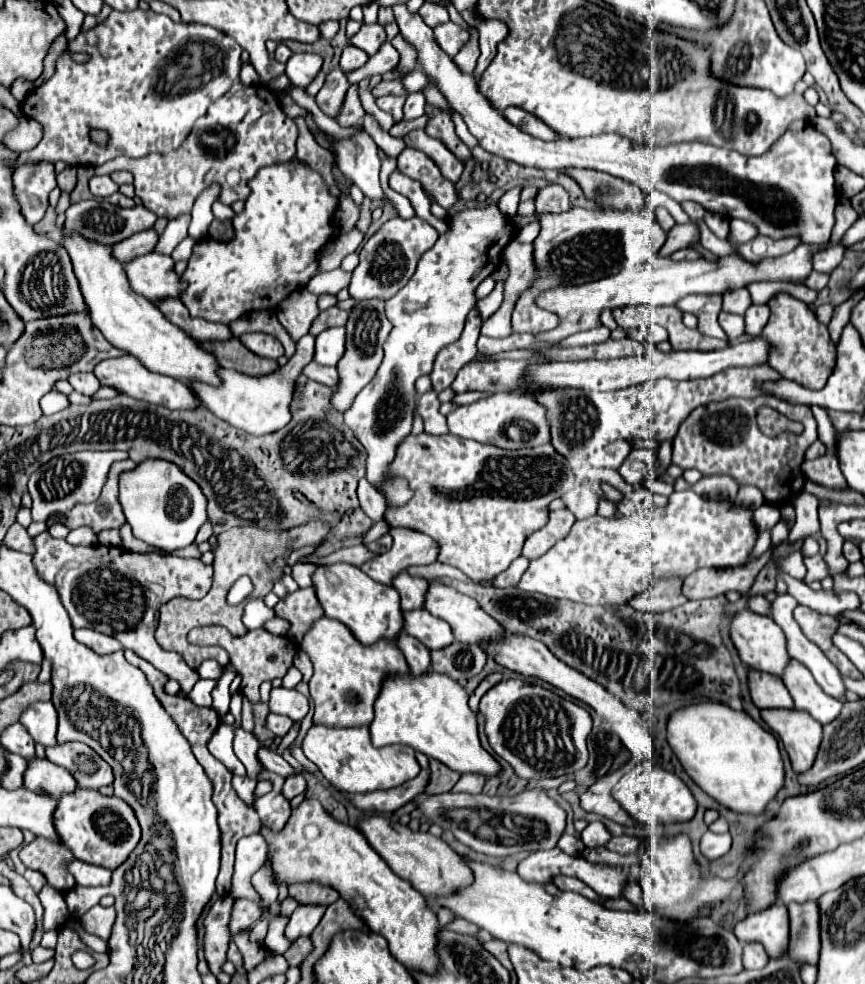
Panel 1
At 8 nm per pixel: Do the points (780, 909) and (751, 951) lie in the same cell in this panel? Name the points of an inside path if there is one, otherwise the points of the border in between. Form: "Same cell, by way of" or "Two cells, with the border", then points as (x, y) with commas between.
Two cells, with the border (741, 943), (761, 942), (764, 945), (764, 948), (766, 949), (766, 952), (768, 953), (769, 957)

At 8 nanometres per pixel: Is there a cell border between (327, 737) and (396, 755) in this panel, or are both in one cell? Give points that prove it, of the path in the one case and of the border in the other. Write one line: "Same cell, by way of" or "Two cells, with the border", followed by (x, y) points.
Same cell, by way of (342, 732), (358, 750), (369, 753), (379, 760)

